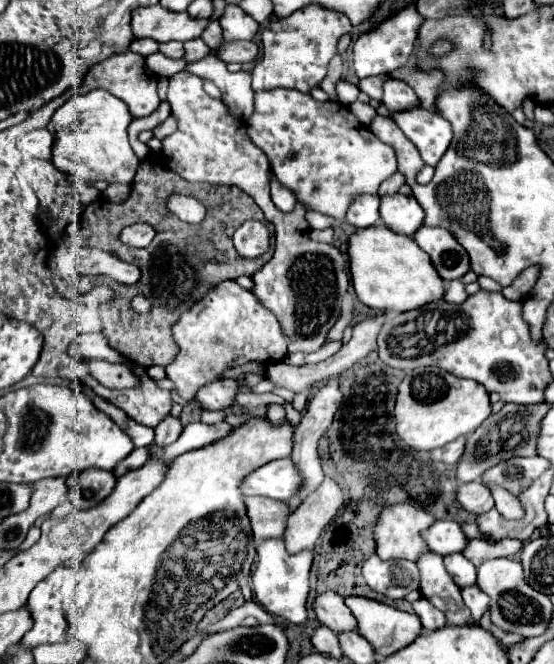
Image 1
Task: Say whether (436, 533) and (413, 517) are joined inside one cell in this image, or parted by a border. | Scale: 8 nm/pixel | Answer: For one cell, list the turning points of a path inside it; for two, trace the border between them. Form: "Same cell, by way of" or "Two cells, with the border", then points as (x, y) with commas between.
Two cells, with the border (430, 551), (429, 545), (427, 544), (427, 542), (423, 540), (422, 531), (426, 530), (426, 527), (431, 526), (432, 523), (435, 523), (436, 520)

